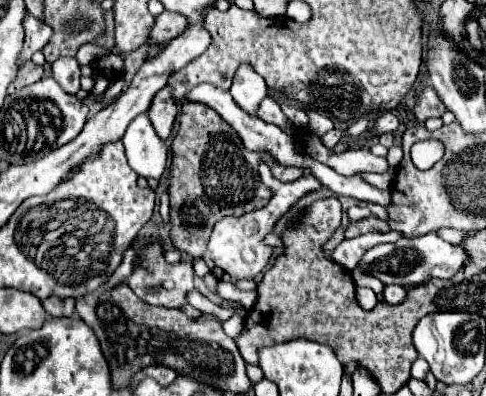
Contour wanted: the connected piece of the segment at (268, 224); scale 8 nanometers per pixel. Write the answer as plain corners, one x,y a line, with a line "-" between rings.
265,163
259,165
259,175
261,175
261,181
273,191
273,197
271,201
263,207
263,209
257,209
257,211
251,211
251,213
245,213
241,217
223,217
221,221
215,223
213,227
213,233
207,241
207,249
203,253
203,261
207,263
209,271
219,279
219,281
231,281
231,283
237,283
239,279
245,279
245,277
255,277
263,271
263,267
269,263
271,255
273,255
273,249
263,245
263,239
273,231
275,223
305,195
313,193
313,191
319,191
323,185
311,175
303,175
301,179
293,181
293,183
283,183
279,179
275,179
269,171
269,167

